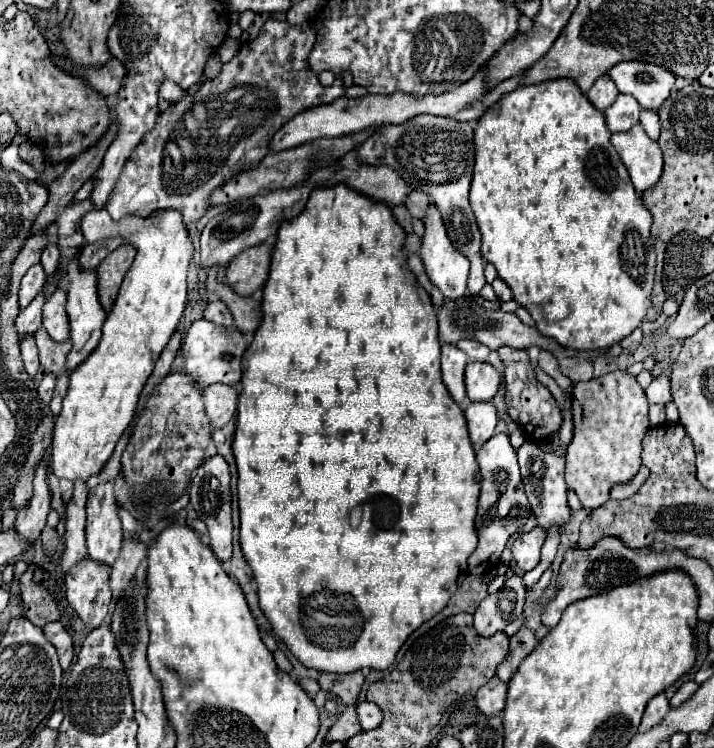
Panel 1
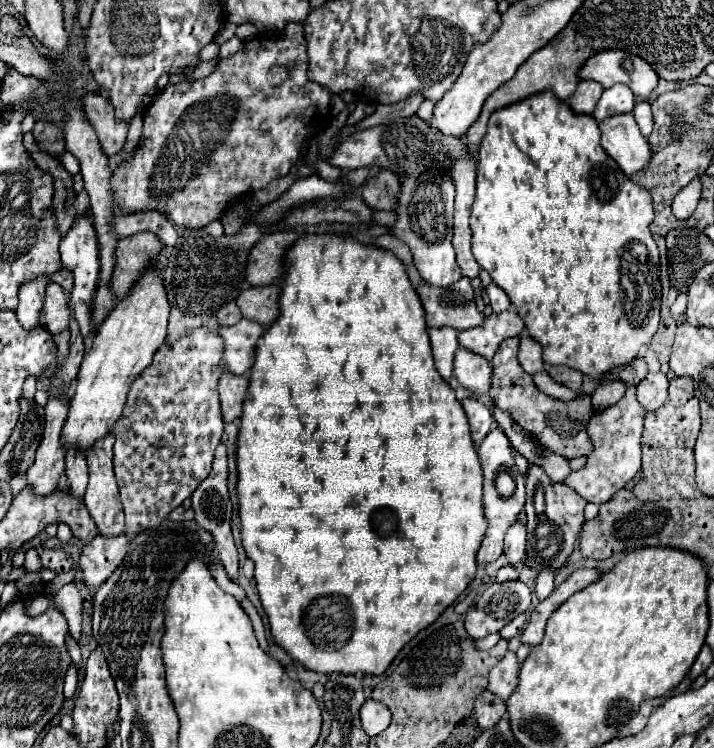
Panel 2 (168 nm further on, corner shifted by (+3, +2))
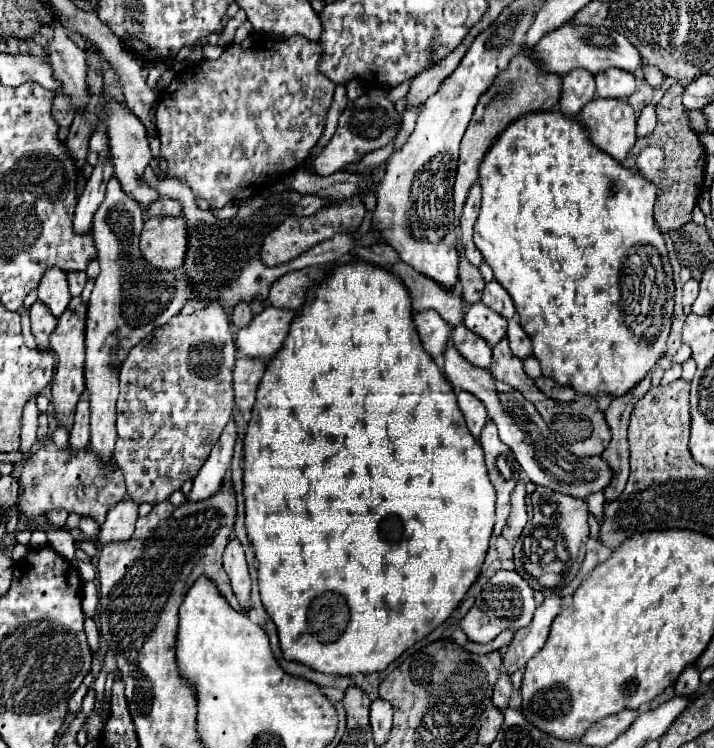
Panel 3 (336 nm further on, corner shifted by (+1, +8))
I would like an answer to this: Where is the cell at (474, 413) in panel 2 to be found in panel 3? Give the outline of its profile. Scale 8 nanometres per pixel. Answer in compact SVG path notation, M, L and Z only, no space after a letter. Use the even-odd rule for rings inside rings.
M460 392L458 394L458 406L466 418L466 424L468 424L468 430L472 432L472 436L480 438L480 432L488 422L488 414L486 414L484 404L478 398L474 398L472 394Z

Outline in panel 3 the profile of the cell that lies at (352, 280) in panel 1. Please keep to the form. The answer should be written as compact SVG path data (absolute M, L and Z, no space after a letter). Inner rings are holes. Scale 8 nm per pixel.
M354 262L338 266L322 286L312 288L258 388L252 420L244 436L244 500L246 532L260 562L258 582L262 604L278 628L280 648L286 660L334 676L382 672L402 652L444 624L458 608L486 558L494 526L496 494L484 466L484 452L466 428L456 394L418 338L412 322L410 296L406 294L406 286L398 282L398 276L372 264Z

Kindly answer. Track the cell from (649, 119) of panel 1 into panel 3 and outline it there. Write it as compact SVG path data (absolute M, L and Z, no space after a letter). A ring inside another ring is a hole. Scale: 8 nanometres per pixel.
M646 106L638 118L638 126L636 126L636 136L648 136L656 126L656 110L654 106Z

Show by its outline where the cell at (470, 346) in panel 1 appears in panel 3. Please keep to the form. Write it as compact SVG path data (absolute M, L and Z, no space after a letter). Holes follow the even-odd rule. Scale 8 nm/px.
M476 302L474 306L468 308L464 316L464 324L466 328L482 336L490 346L496 346L506 336L508 320L502 318L498 312L490 310L488 306L484 306L482 302Z

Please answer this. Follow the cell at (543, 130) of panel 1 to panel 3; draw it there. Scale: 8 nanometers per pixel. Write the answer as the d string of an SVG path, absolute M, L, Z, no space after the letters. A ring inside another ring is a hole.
M536 112L518 118L518 122L512 122L484 156L478 182L482 186L482 208L474 226L474 244L482 252L484 262L494 270L494 278L502 284L504 290L508 290L510 298L514 300L516 312L520 316L520 326L532 340L532 352L540 362L542 374L546 378L556 380L562 386L574 388L578 394L588 394L592 398L600 394L610 394L610 396L628 394L640 380L644 380L654 370L658 360L666 354L666 338L670 334L672 314L674 314L676 288L674 288L672 266L668 260L662 232L652 216L656 188L640 174L630 172L612 156L598 150L588 140L586 128L578 124L576 118L566 118L560 112Z

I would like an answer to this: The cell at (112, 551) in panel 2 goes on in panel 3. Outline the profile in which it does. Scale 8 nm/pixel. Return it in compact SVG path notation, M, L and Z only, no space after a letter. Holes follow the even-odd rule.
M130 498L114 504L108 510L106 522L102 524L102 530L98 534L100 544L108 544L114 540L128 540L134 534L134 524L138 518L138 504L130 502Z

